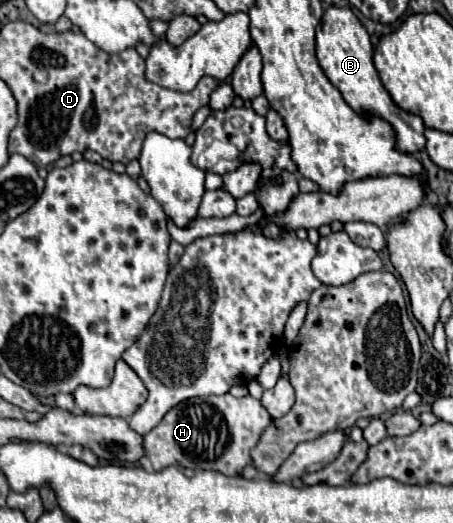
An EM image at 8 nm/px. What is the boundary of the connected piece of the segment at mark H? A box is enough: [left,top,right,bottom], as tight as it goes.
[144,394,272,476]

